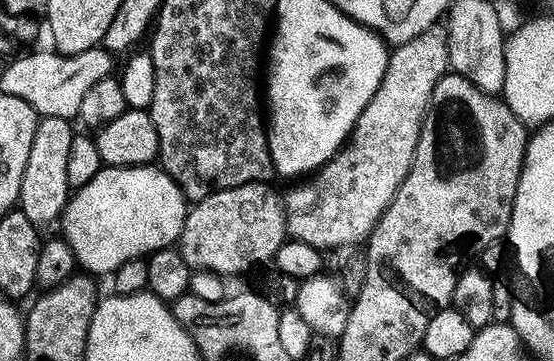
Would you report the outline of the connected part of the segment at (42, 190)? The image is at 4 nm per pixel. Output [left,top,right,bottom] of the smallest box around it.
[17,117,73,228]

